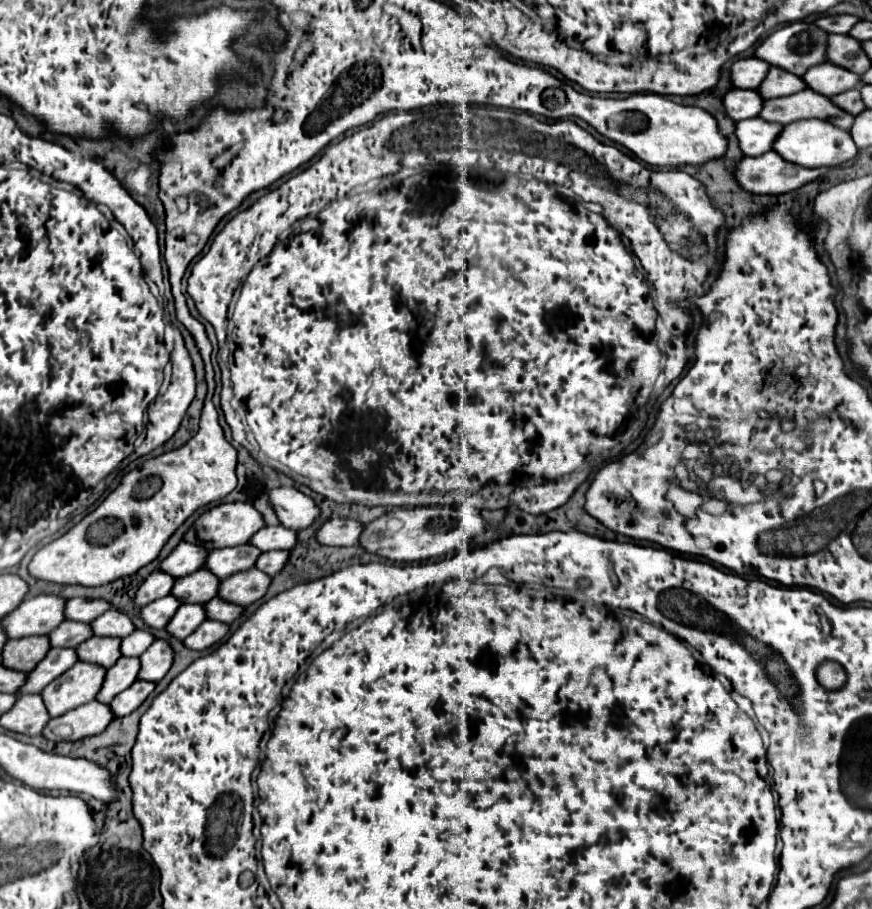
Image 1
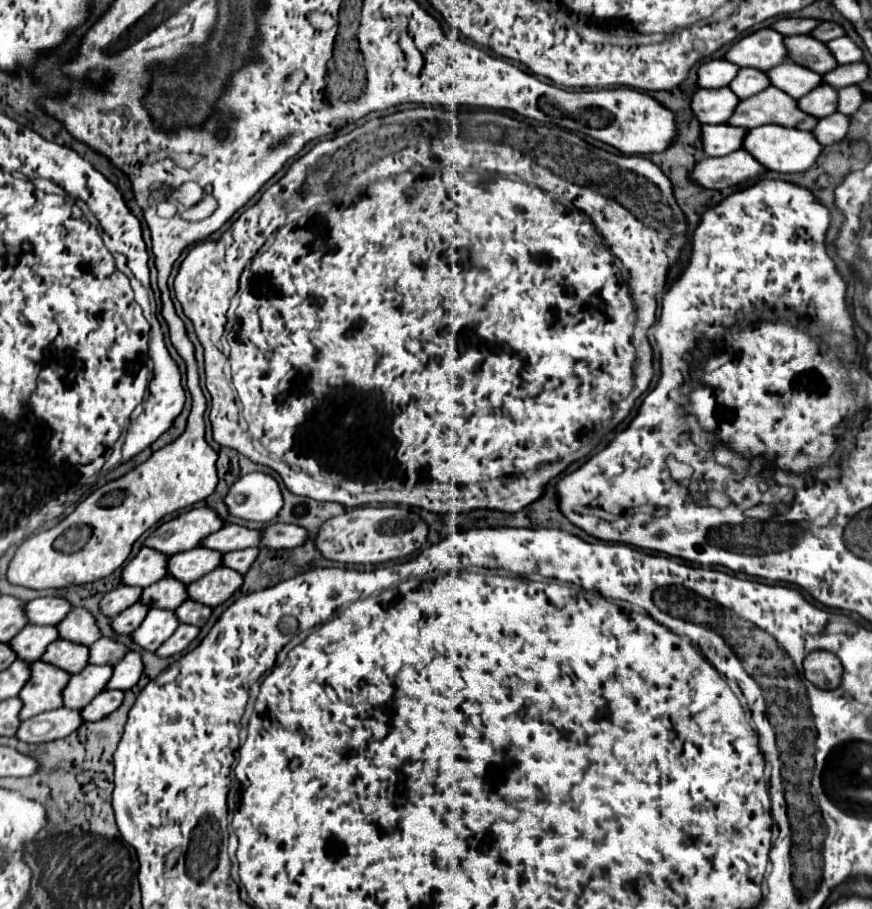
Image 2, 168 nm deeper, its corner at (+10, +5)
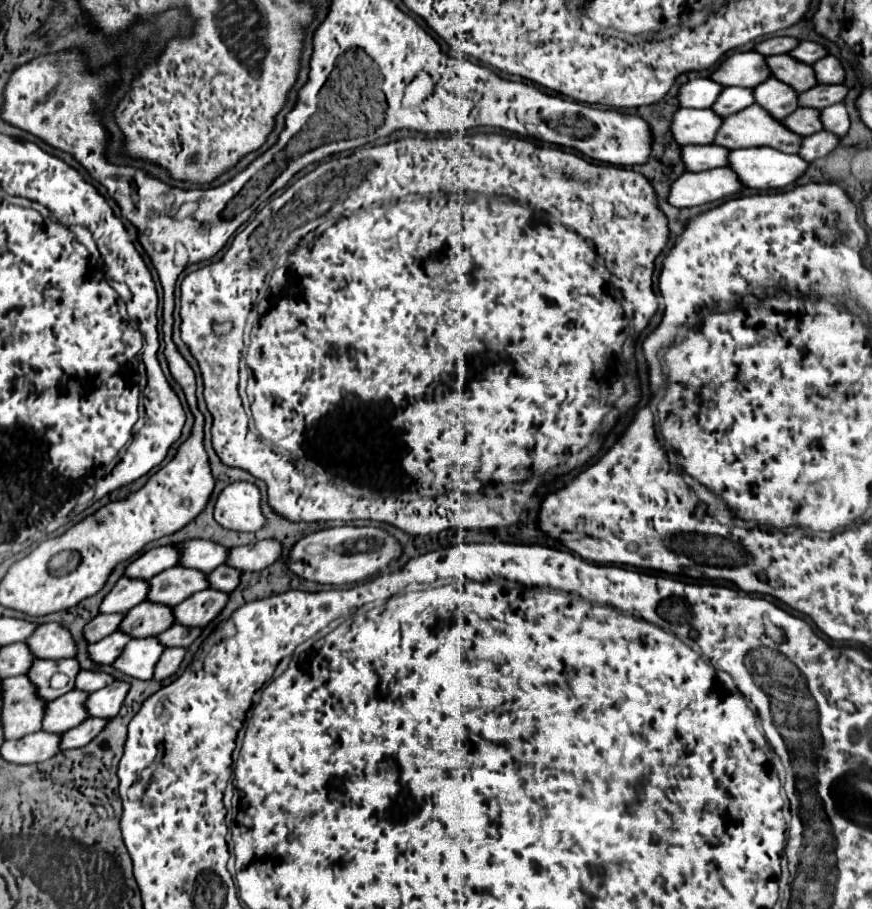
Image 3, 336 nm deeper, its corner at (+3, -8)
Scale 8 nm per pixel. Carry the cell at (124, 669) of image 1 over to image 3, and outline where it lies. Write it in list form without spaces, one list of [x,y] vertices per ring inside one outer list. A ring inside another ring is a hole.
[[[71,690],[51,702],[47,702],[47,712],[43,712],[43,732],[67,732],[87,720],[87,712],[83,712],[87,692]]]

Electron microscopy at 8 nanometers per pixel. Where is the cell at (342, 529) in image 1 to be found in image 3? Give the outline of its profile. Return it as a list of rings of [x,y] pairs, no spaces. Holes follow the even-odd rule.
[[[261,540],[255,544],[231,548],[227,554],[227,566],[239,572],[259,572],[281,558],[281,546],[277,540]]]

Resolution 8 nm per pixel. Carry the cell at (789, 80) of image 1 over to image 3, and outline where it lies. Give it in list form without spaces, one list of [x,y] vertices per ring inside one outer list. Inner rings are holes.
[[[723,88],[719,94],[719,100],[715,100],[715,108],[711,108],[717,116],[731,116],[747,106],[751,106],[753,100],[753,90],[751,88]]]

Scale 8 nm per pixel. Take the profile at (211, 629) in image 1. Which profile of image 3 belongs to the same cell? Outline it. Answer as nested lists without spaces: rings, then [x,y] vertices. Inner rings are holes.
[[[167,648],[163,652],[163,656],[159,658],[159,664],[155,666],[155,672],[153,672],[153,678],[155,680],[165,680],[169,676],[173,676],[181,664],[185,656],[185,650],[183,648]]]

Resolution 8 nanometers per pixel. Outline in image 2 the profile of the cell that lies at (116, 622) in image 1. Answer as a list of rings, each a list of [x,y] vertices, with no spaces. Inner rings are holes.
[[[72,609],[62,623],[58,623],[58,631],[62,639],[74,641],[74,643],[84,643],[84,645],[92,645],[96,643],[96,639],[102,637],[98,621],[94,619],[94,615],[86,609]]]

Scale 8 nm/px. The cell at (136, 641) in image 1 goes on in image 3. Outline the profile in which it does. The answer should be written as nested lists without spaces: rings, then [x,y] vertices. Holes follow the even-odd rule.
[[[83,670],[79,672],[77,680],[75,680],[75,690],[83,690],[83,692],[95,692],[107,684],[113,682],[113,676],[99,672],[99,670]]]

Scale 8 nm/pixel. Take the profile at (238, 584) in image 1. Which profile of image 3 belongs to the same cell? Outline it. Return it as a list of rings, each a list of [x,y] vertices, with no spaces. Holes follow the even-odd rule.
[[[207,588],[203,592],[195,592],[193,596],[189,596],[187,600],[183,600],[181,604],[177,604],[173,608],[175,612],[175,622],[183,624],[183,626],[207,626],[227,604],[229,596],[225,592]]]

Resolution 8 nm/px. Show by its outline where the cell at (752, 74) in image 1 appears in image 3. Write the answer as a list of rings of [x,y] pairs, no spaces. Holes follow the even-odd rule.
[[[697,78],[697,80],[685,82],[679,88],[677,100],[679,100],[681,108],[711,108],[721,90],[723,90],[723,86],[715,84],[713,80]]]

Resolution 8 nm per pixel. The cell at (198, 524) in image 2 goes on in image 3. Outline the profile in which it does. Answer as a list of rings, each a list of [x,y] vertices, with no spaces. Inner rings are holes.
[[[173,546],[153,548],[153,550],[147,550],[145,554],[141,554],[137,560],[133,560],[125,568],[125,576],[139,578],[139,580],[151,580],[159,572],[173,568],[177,562],[179,562],[179,552],[175,552]]]

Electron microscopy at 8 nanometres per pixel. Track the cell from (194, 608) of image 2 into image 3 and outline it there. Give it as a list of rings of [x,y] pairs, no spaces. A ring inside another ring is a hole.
[[[173,624],[171,628],[167,628],[167,632],[161,632],[157,636],[157,640],[165,648],[171,648],[171,646],[187,648],[189,644],[193,644],[199,638],[199,634],[201,634],[199,628],[187,628],[187,626],[181,626],[181,624]]]

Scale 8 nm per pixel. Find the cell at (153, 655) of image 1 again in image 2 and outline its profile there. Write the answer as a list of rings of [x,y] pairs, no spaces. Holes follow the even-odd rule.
[[[130,651],[120,663],[116,663],[114,675],[108,681],[106,689],[122,689],[122,691],[128,691],[130,687],[134,687],[138,683],[138,679],[142,677],[142,673],[144,673],[144,663],[142,663],[140,653]]]

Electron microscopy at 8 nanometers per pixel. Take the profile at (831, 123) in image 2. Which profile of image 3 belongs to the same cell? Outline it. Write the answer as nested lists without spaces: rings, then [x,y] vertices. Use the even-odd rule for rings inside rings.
[[[821,130],[813,136],[803,138],[803,148],[799,150],[799,156],[803,156],[803,160],[807,160],[807,162],[813,162],[821,156],[827,156],[837,144],[839,144],[839,136],[835,136],[827,130]]]

